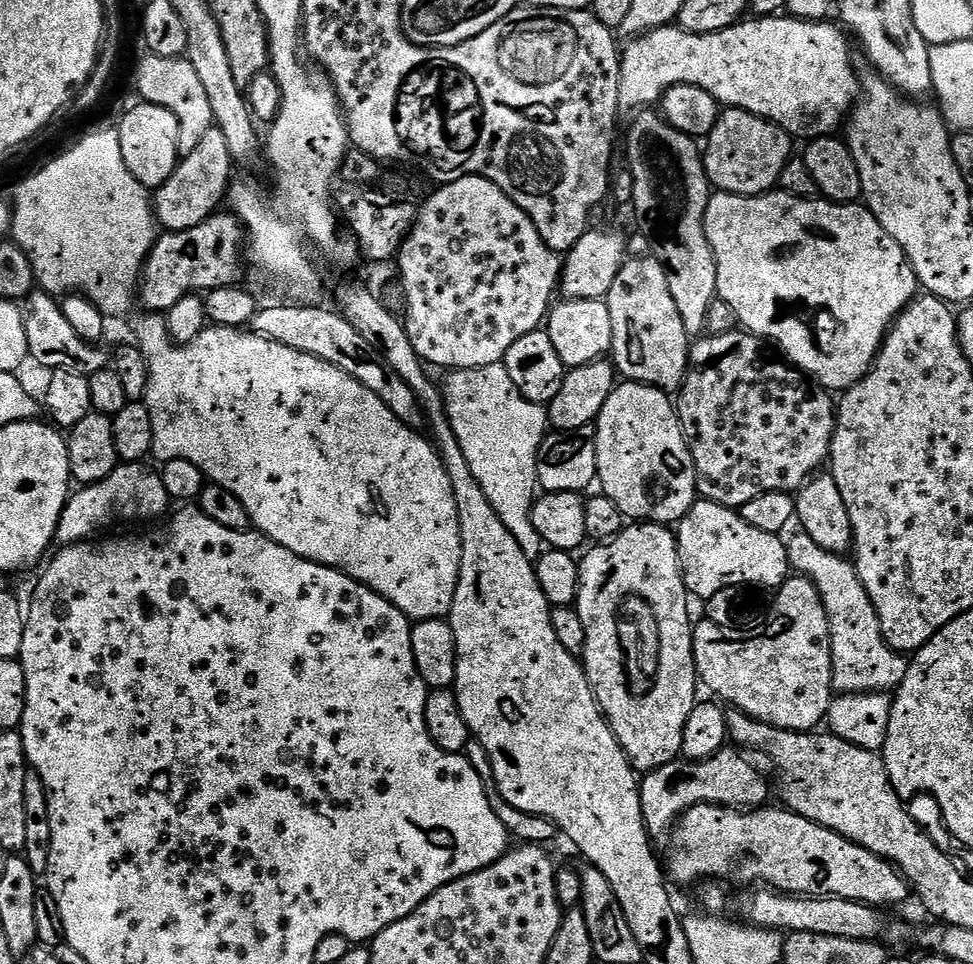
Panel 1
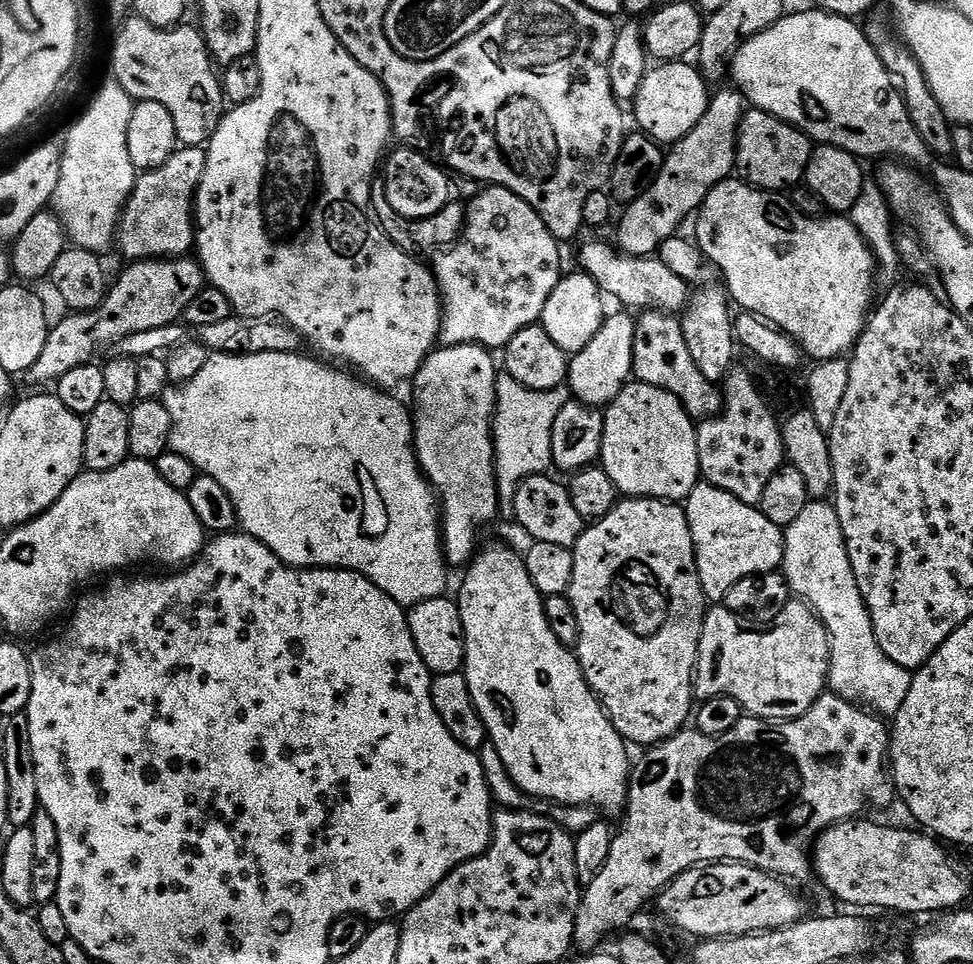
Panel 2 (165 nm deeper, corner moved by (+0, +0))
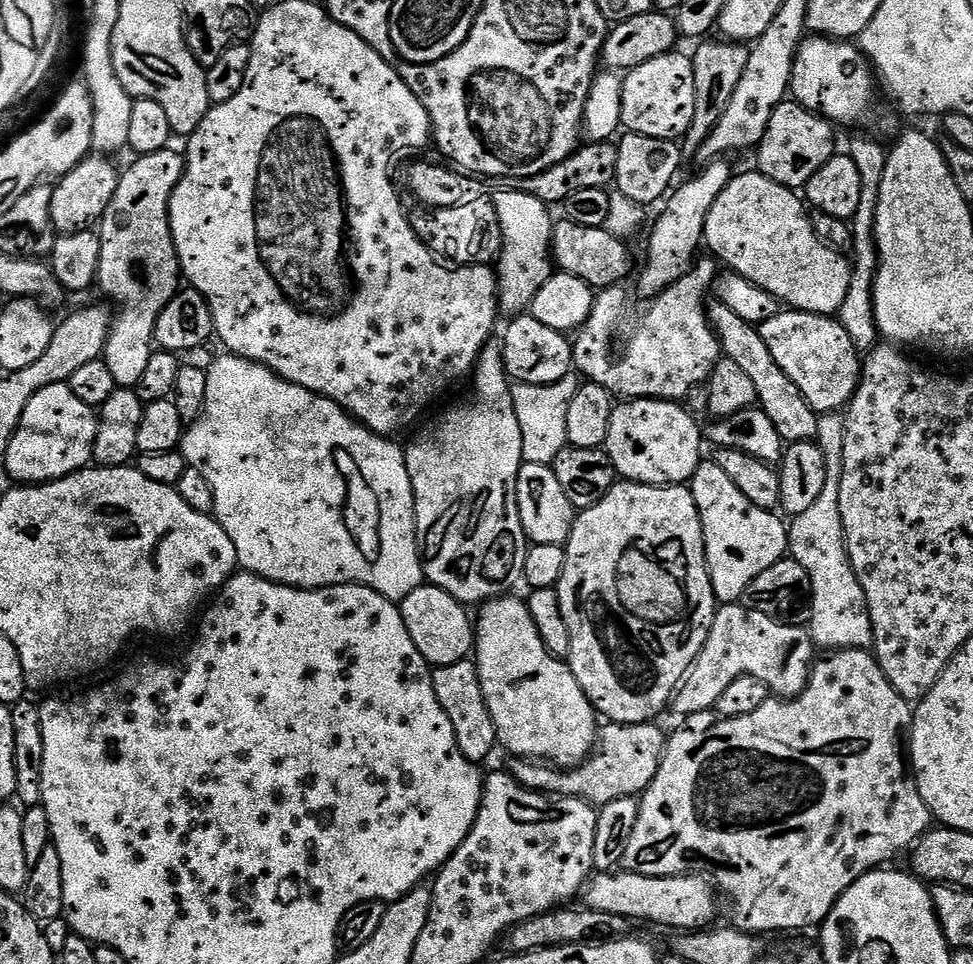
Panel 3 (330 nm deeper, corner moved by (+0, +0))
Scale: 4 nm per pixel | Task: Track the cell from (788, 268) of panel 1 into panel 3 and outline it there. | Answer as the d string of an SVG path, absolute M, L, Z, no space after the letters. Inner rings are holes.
M759 170L751 171L744 172L741 176L740 173L733 175L726 190L718 194L718 202L710 206L703 243L725 269L766 290L780 301L781 305L797 312L813 312L819 316L835 317L842 302L846 302L846 290L850 288L852 277L851 263L841 253L824 245L818 234L814 234L811 219L806 212L804 216L805 201L793 189L766 178Z

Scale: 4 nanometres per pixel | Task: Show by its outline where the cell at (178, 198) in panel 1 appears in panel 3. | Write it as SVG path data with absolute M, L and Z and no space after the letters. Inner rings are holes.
M169 146L154 154L136 156L133 164L120 172L120 181L114 190L114 198L110 198L110 206L106 206L104 217L98 225L100 265L96 284L104 291L105 301L113 300L120 307L118 310L115 309L112 328L108 331L108 341L102 357L106 366L110 366L110 375L114 377L117 388L135 389L136 384L142 382L142 374L150 362L150 354L154 351L158 314L182 288L182 273L170 230L168 211L170 198L184 173L185 157L181 153L179 156L174 148Z

